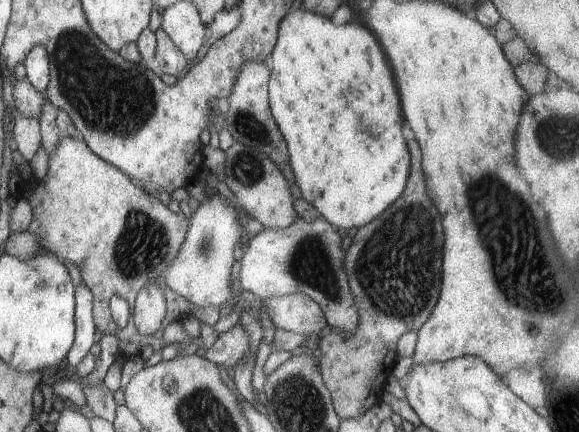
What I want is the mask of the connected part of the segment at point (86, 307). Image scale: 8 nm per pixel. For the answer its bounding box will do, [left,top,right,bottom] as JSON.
[65,283,96,369]

